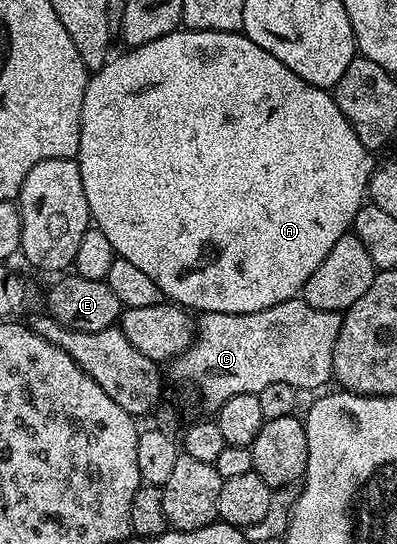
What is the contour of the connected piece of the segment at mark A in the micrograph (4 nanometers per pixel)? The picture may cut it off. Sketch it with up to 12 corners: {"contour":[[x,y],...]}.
{"contour":[[240,31],[82,97],[91,222],[189,312],[303,292],[366,202],[335,98]]}

